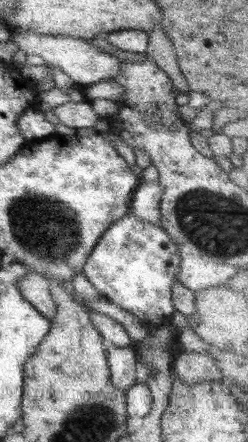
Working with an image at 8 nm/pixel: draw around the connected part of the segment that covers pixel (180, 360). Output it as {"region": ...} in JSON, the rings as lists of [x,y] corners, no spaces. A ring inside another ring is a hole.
{"region":[[[206,351],[182,352],[180,355],[175,355],[171,369],[176,371],[182,383],[188,385],[196,385],[204,381],[224,381],[218,361]]]}

